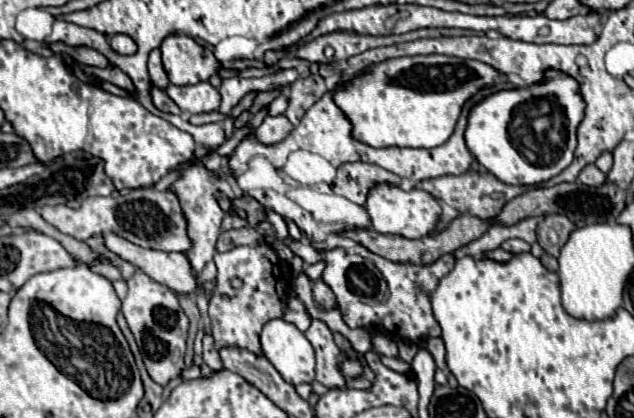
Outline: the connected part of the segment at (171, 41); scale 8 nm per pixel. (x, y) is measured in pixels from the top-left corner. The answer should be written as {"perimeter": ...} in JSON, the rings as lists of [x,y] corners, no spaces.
{"perimeter":[[[168,35],[160,51],[168,79],[174,85],[196,85],[220,71],[212,49],[198,45],[188,35]]]}

